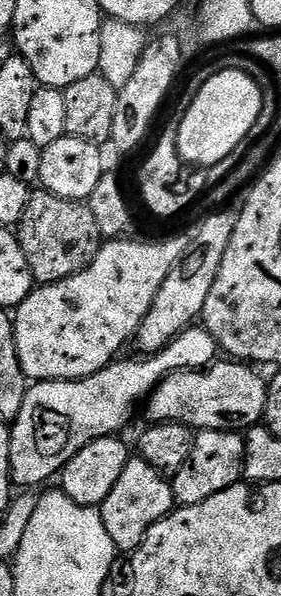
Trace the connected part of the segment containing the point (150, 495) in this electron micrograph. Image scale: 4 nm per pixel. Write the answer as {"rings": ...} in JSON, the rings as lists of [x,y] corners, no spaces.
{"rings":[[[135,455],[125,463],[125,471],[121,471],[121,476],[117,479],[117,484],[113,486],[113,491],[109,491],[109,499],[105,499],[103,504],[98,506],[98,511],[101,519],[105,519],[105,531],[109,531],[109,539],[113,539],[116,550],[120,554],[130,555],[137,547],[141,547],[145,535],[149,535],[149,527],[153,527],[161,518],[168,517],[175,508],[175,496],[171,490],[170,480],[162,477],[157,471],[153,471],[149,463],[145,463]]]}

